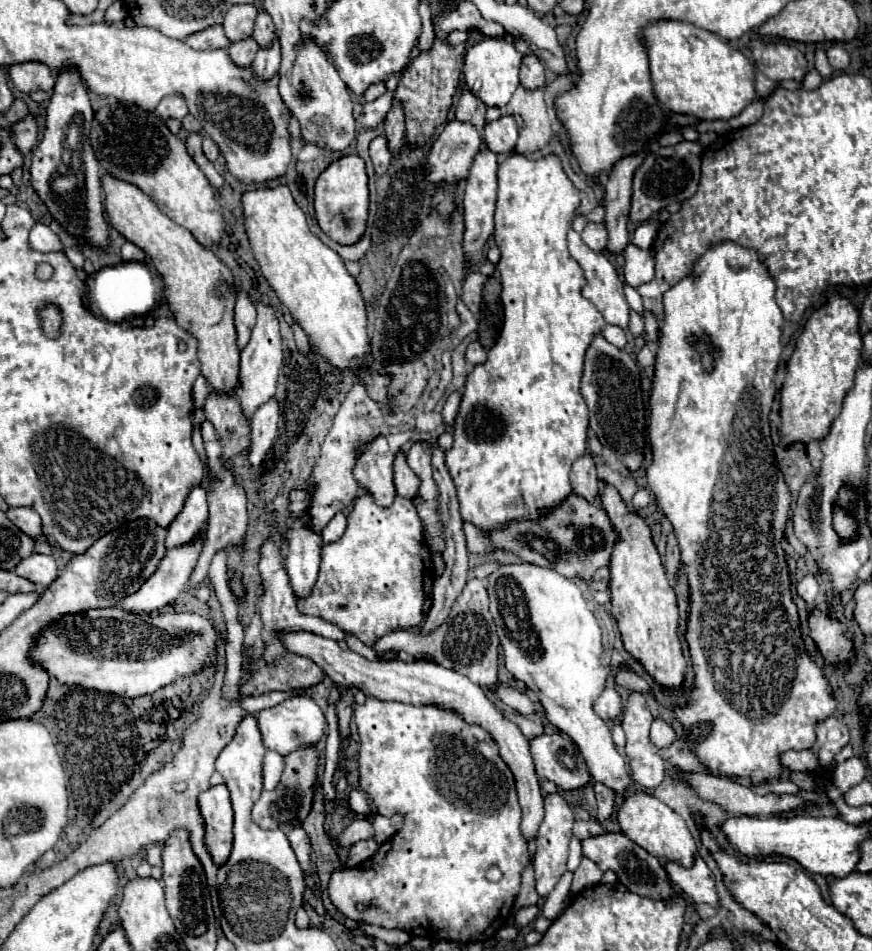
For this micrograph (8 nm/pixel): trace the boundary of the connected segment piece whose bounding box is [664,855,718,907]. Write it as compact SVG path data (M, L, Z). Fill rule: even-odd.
M700 855L694 857L692 867L682 867L678 863L664 861L668 879L688 895L692 903L708 903L718 907L718 895L714 887L714 875Z

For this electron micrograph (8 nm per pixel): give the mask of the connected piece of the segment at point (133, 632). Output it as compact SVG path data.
M120 607L84 611L82 615L64 615L62 619L50 623L34 647L34 663L42 663L46 673L58 679L58 683L74 687L86 687L94 691L104 691L120 697L140 697L158 691L160 687L172 683L174 679L200 671L206 657L220 643L218 631L212 623L196 613L152 613L134 615Z

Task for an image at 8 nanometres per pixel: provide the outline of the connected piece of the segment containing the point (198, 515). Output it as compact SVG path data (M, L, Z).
M198 485L190 491L182 513L168 527L166 549L178 547L178 543L190 543L190 539L194 539L194 535L198 535L198 531L206 529L206 523L208 523L206 491L202 485Z

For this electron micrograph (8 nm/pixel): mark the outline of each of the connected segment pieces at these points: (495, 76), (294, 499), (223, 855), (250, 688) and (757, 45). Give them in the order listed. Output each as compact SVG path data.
M488 37L476 45L472 45L466 53L466 63L464 63L464 79L466 87L486 105L494 107L506 107L510 101L512 93L518 87L518 73L522 65L524 55L516 49L512 39L504 37Z
M294 489L290 493L290 513L292 517L288 519L288 553L286 553L286 573L290 577L290 587L294 591L296 599L306 599L306 595L310 595L314 583L316 583L316 575L318 575L318 565L320 565L320 535L308 529L308 515L306 515L306 507L308 507L308 489Z
M216 785L198 795L200 815L206 827L206 849L214 859L214 865L228 861L234 835L232 835L232 805L226 785Z
M286 653L274 667L258 665L258 671L242 685L242 693L286 691L310 687L324 679L322 669L308 657Z
M756 39L750 43L750 51L756 61L756 69L772 81L802 81L808 73L804 55L786 43L764 43Z

